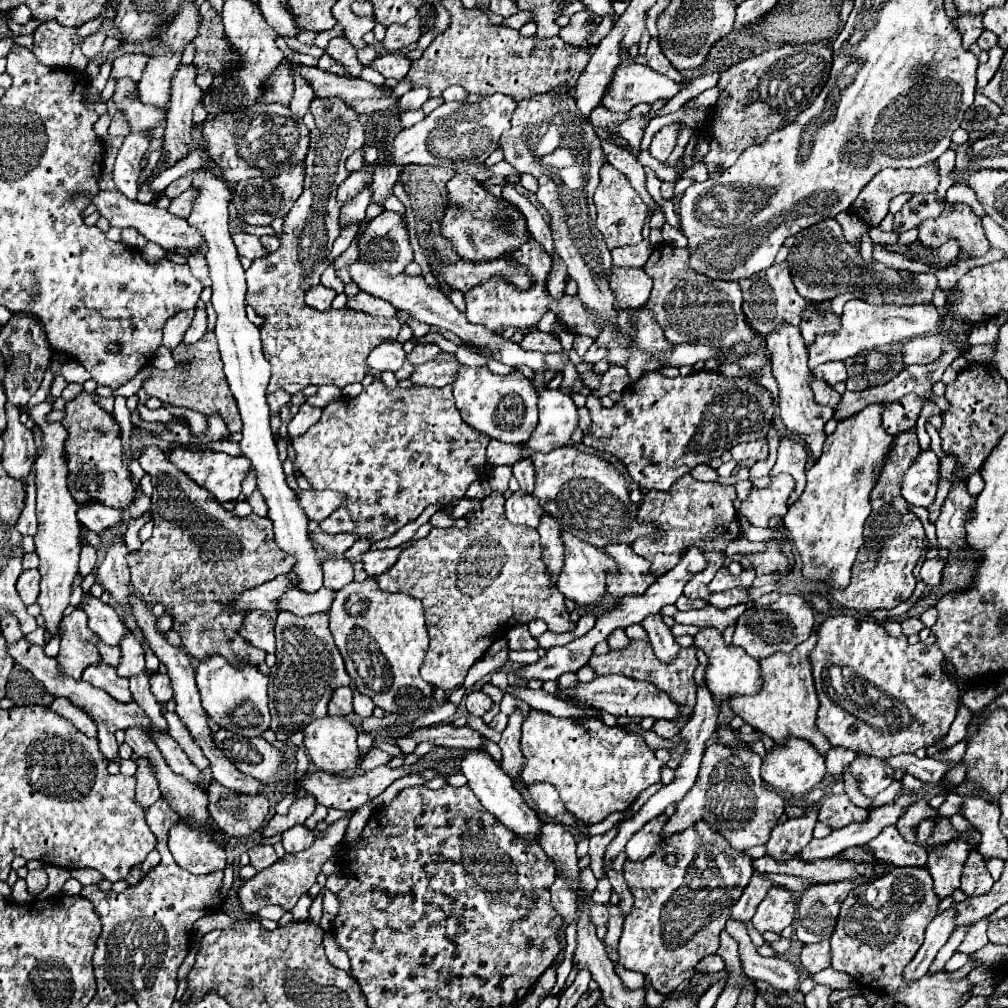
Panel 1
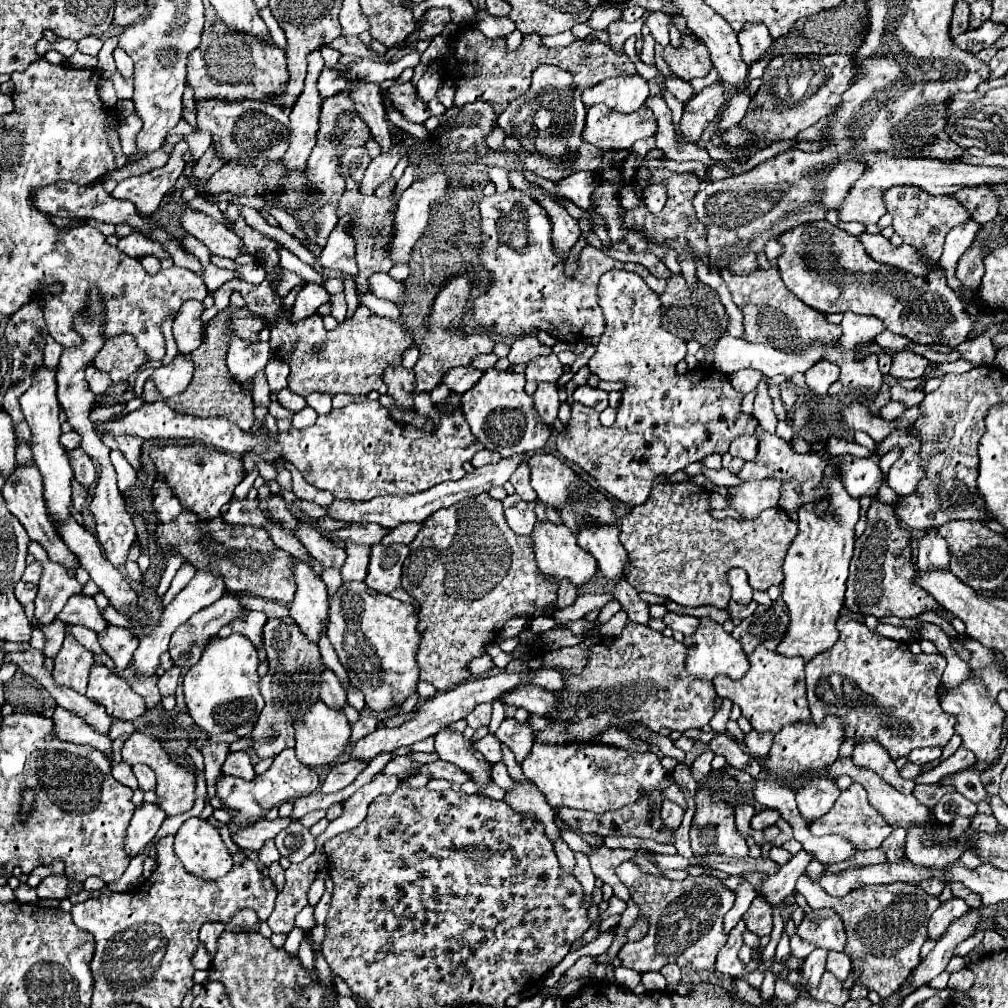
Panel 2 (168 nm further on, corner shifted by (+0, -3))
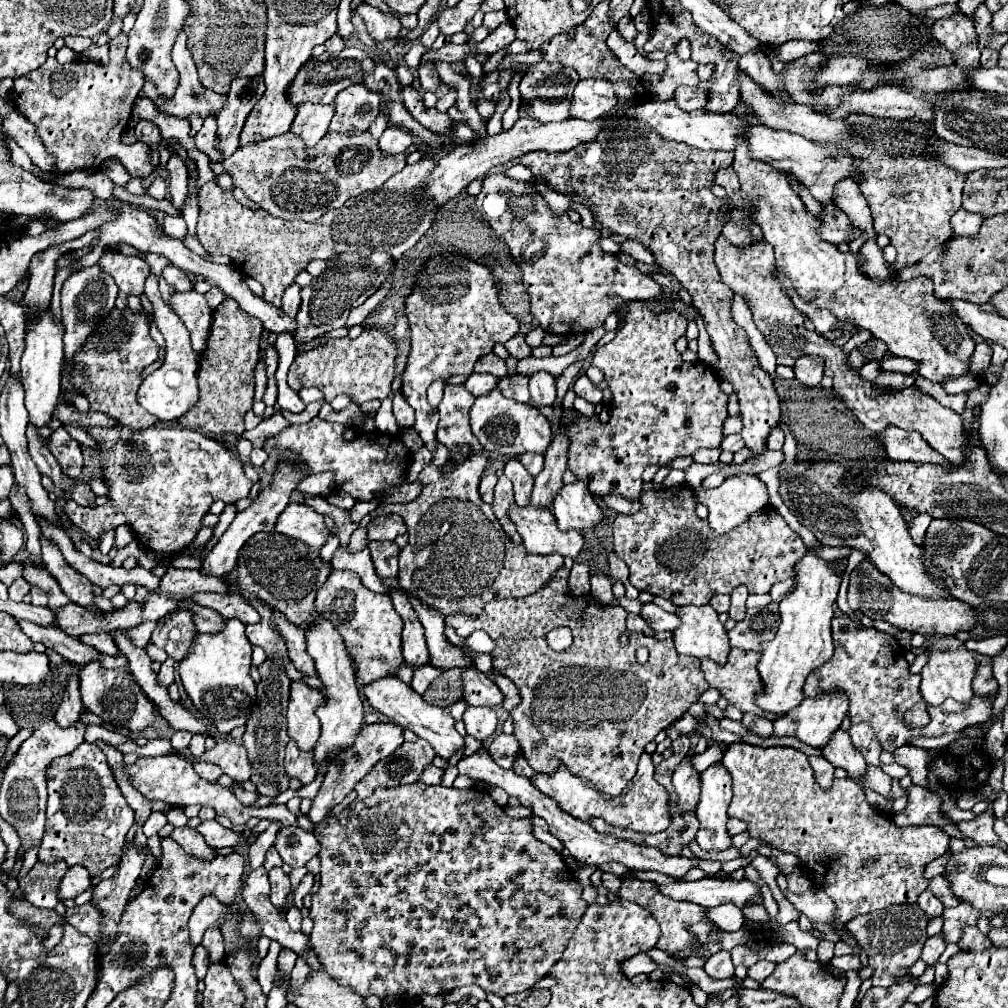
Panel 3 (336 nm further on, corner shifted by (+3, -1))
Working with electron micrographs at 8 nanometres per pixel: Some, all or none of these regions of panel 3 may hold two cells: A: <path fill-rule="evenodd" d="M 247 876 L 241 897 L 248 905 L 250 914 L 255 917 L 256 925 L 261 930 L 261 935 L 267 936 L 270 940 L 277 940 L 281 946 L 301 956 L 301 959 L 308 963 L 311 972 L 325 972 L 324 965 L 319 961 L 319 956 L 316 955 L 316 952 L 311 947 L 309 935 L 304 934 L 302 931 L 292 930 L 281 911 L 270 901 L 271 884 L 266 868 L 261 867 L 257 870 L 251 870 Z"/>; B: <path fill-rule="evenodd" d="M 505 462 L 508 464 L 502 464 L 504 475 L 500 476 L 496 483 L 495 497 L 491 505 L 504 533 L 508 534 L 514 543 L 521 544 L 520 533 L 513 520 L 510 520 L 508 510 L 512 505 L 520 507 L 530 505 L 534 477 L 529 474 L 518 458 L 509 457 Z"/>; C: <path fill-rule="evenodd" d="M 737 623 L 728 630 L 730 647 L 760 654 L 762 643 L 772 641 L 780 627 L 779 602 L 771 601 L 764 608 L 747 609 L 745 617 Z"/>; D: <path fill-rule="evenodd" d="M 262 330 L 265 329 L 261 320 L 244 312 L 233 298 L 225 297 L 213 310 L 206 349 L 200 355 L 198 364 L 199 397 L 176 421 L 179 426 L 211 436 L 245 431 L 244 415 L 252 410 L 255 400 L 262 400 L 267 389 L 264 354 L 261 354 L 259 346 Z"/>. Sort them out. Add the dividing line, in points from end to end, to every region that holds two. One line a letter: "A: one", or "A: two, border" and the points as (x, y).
A: one
B: two, border (504, 475), (512, 484), (515, 504)
C: one
D: two, border (260, 353), (254, 369), (253, 397), (255, 399)

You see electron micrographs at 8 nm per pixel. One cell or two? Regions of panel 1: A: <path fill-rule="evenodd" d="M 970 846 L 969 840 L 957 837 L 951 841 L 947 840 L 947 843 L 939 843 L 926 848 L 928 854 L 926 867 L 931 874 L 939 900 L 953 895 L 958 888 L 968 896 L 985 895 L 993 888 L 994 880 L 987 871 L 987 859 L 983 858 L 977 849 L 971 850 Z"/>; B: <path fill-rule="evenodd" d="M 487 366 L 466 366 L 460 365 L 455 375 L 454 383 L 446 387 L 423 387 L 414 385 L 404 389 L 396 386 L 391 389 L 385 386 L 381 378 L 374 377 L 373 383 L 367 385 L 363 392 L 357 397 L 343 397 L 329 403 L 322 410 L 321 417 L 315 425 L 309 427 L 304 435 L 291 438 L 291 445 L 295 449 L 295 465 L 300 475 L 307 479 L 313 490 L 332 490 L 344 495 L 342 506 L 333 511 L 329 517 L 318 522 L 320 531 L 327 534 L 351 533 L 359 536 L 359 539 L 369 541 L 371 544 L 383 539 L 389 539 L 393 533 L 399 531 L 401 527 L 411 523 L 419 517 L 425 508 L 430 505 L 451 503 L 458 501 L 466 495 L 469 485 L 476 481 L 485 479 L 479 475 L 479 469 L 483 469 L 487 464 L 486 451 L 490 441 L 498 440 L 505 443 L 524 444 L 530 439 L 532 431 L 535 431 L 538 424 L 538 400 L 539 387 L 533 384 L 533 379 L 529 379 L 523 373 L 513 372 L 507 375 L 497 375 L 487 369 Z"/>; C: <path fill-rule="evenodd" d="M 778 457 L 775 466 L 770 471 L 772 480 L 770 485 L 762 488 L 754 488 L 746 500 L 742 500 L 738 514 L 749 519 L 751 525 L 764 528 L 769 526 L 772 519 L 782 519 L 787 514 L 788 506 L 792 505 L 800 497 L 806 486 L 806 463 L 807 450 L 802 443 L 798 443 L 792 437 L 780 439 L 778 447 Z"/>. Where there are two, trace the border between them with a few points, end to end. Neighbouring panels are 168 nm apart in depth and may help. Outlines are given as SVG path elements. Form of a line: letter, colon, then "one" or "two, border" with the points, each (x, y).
A: two, border (971, 850), (962, 866), (959, 879), (960, 887)
B: two, border (450, 385), (460, 417), (468, 425), (486, 434), (491, 440)
C: two, border (772, 476), (786, 472), (794, 481), (795, 485), (789, 495), (788, 505)

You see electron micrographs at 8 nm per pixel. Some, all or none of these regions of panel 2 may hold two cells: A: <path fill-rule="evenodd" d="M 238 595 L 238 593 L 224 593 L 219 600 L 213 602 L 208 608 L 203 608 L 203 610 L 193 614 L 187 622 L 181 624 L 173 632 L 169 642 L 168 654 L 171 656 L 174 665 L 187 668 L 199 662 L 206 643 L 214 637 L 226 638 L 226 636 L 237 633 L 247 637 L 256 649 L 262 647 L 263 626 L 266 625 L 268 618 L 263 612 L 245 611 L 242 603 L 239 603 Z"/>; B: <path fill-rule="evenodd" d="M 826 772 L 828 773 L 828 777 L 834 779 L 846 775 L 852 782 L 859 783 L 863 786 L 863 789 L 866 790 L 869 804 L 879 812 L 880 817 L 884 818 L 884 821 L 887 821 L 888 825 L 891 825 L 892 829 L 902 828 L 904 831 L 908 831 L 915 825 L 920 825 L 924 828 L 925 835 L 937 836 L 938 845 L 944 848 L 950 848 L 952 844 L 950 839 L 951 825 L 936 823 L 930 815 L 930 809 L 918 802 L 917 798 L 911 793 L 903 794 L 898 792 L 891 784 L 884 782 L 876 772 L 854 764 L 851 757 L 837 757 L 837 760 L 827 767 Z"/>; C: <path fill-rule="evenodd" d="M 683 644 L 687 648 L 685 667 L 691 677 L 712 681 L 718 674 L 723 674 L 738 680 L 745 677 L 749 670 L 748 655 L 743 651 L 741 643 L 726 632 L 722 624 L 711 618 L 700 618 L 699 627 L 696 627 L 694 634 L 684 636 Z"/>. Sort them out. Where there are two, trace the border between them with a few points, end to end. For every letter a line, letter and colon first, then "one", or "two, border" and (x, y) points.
A: two, border (246, 612), (228, 621), (218, 631), (216, 636)
B: one
C: one

